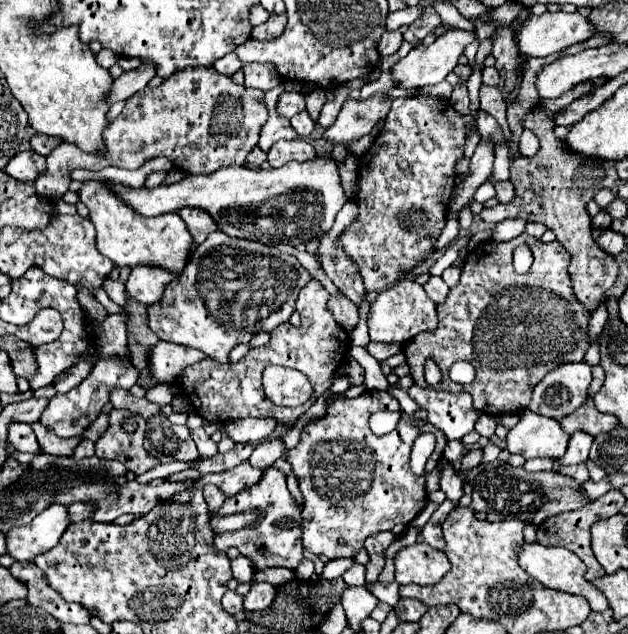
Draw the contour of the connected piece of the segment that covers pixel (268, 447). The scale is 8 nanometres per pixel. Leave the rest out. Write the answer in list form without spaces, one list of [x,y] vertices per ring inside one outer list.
[[[282,436],[276,440],[263,441],[256,445],[252,452],[252,456],[262,456],[262,458],[250,458],[250,464],[258,466],[258,468],[268,468],[284,454],[284,450],[286,450],[286,446],[282,442]]]

